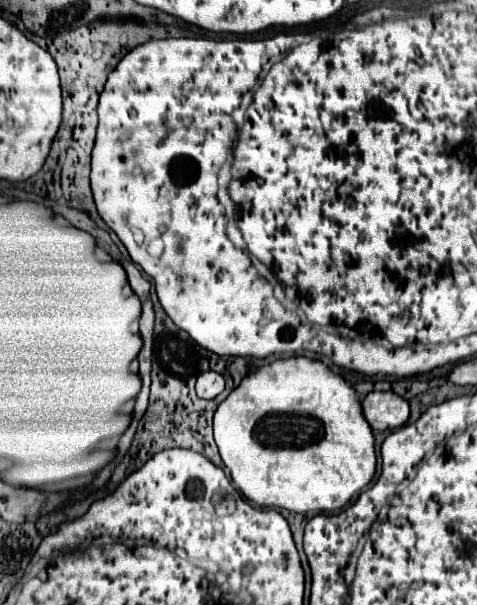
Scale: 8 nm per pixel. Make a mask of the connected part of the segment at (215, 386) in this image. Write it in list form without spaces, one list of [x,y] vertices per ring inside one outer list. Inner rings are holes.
[[[206,371],[204,375],[198,377],[196,381],[196,393],[202,399],[214,399],[224,391],[224,379],[216,371]]]

